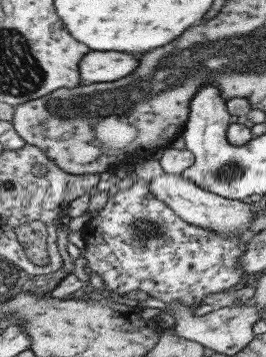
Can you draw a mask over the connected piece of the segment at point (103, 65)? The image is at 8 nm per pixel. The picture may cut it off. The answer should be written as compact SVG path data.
M88 51L78 62L78 75L84 85L104 83L128 76L136 68L140 54L124 51Z

